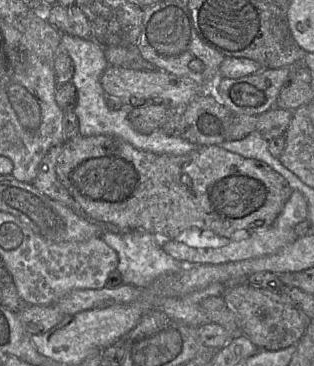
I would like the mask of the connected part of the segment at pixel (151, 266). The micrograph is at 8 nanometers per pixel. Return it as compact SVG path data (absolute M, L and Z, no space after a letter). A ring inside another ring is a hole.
M131 230L124 233L104 231L102 239L118 254L117 271L121 273L123 283L142 288L158 276L174 272L181 268L182 262L174 259L162 249L163 240L142 230Z

